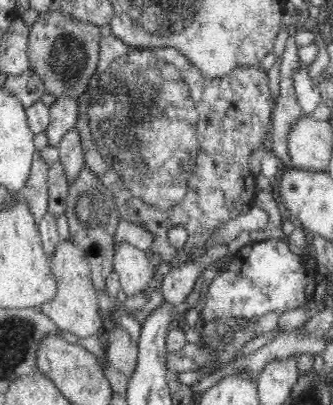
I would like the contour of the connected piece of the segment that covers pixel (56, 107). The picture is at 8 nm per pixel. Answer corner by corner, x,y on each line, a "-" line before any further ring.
71,96
56,97
49,111
50,120
45,132
48,143
58,148
61,135
75,126
78,118
78,99

